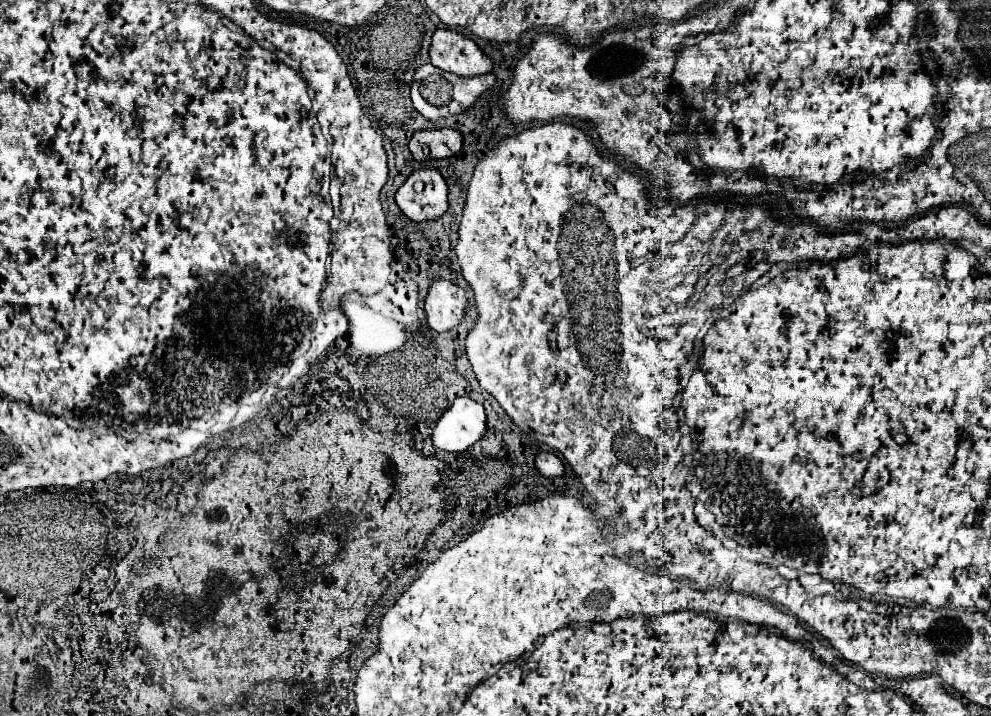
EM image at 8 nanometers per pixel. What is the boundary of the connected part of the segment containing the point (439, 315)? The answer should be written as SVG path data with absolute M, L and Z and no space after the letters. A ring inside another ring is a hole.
M434 278L426 296L426 322L434 332L450 332L466 316L466 294L450 280Z

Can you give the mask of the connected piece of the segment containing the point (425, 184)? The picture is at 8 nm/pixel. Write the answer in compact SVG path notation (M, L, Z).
M416 170L396 192L396 204L412 222L438 220L448 210L448 186L440 172Z

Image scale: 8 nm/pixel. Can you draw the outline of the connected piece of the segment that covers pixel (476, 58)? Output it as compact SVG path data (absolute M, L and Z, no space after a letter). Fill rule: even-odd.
M444 28L432 36L430 62L444 72L454 72L464 78L492 72L492 60L470 38Z

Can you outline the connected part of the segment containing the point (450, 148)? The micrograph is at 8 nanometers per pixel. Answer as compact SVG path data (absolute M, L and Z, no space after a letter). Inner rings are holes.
M452 128L442 130L422 130L410 140L410 152L416 160L442 160L452 158L462 148L462 134Z

